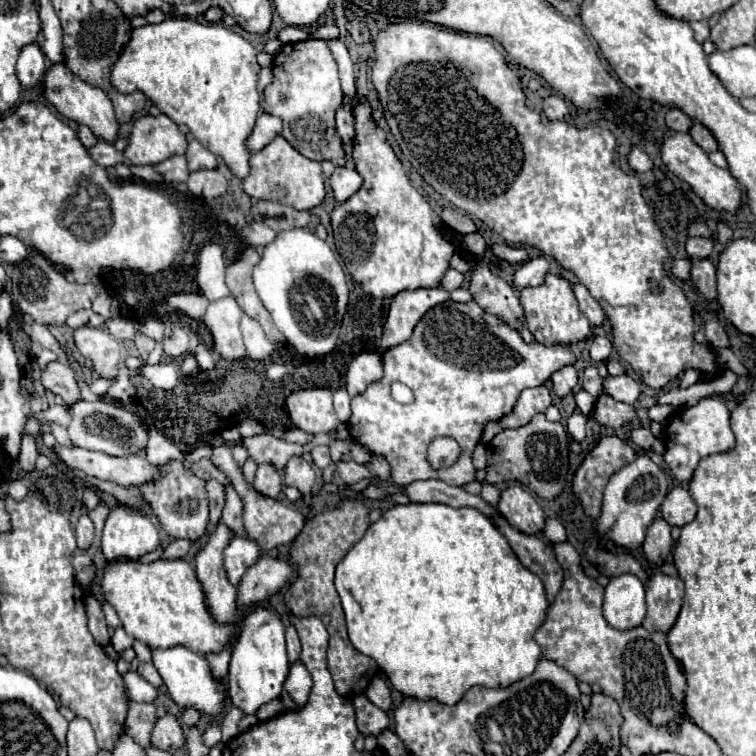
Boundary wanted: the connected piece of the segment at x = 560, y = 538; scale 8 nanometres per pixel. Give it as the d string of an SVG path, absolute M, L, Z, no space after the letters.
M547 518L543 534L549 542L565 542L567 540L567 532L565 532L563 524L557 518Z

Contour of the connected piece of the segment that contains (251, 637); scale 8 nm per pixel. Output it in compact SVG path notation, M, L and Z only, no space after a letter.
M255 606L243 616L241 632L237 644L233 646L233 656L227 674L227 690L231 702L239 706L245 714L255 714L259 706L279 698L283 682L289 674L289 660L285 650L285 628L274 610Z

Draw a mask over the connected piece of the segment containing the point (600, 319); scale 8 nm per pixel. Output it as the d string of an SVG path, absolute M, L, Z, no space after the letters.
M575 284L573 290L575 290L575 296L577 296L577 300L579 300L579 308L581 308L581 312L589 318L589 322L591 322L593 326L601 328L601 326L605 324L605 318L607 318L605 312L603 312L603 308L601 308L601 304L589 294L589 290L587 290L585 286Z

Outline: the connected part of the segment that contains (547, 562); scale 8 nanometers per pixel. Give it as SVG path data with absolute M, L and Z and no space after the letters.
M499 518L497 528L509 540L509 544L511 544L513 552L517 554L517 558L521 560L521 564L529 572L533 572L535 576L541 578L545 592L547 592L547 600L553 602L563 584L563 570L561 570L559 562L555 560L551 548L537 536L529 536L529 534L523 534L523 532L511 528L503 518Z

